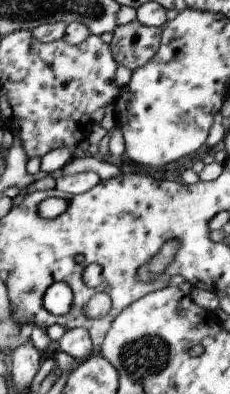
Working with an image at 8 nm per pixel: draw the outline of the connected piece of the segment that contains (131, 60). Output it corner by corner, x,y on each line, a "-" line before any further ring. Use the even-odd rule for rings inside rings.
136,19
131,23
119,25
113,34
110,44
113,57
119,65
133,72
144,66
157,53
162,28
140,24

